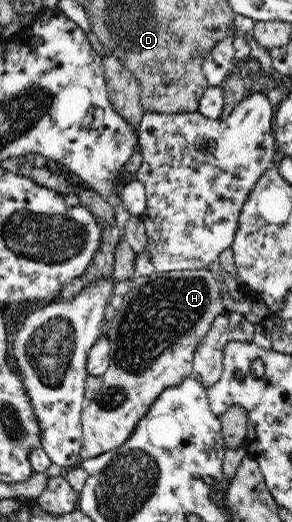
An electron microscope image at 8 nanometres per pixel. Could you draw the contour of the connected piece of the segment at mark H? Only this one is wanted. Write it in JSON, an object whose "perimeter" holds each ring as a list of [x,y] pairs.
{"perimeter":[[[200,270],[154,271],[150,276],[136,277],[131,291],[123,296],[123,304],[109,321],[107,337],[110,339],[110,364],[102,376],[103,386],[99,394],[86,402],[81,415],[83,441],[81,461],[97,458],[100,454],[114,452],[130,438],[137,423],[160,397],[162,391],[177,386],[180,380],[191,376],[194,352],[210,324],[225,308],[221,299],[222,286],[212,272]]]}

